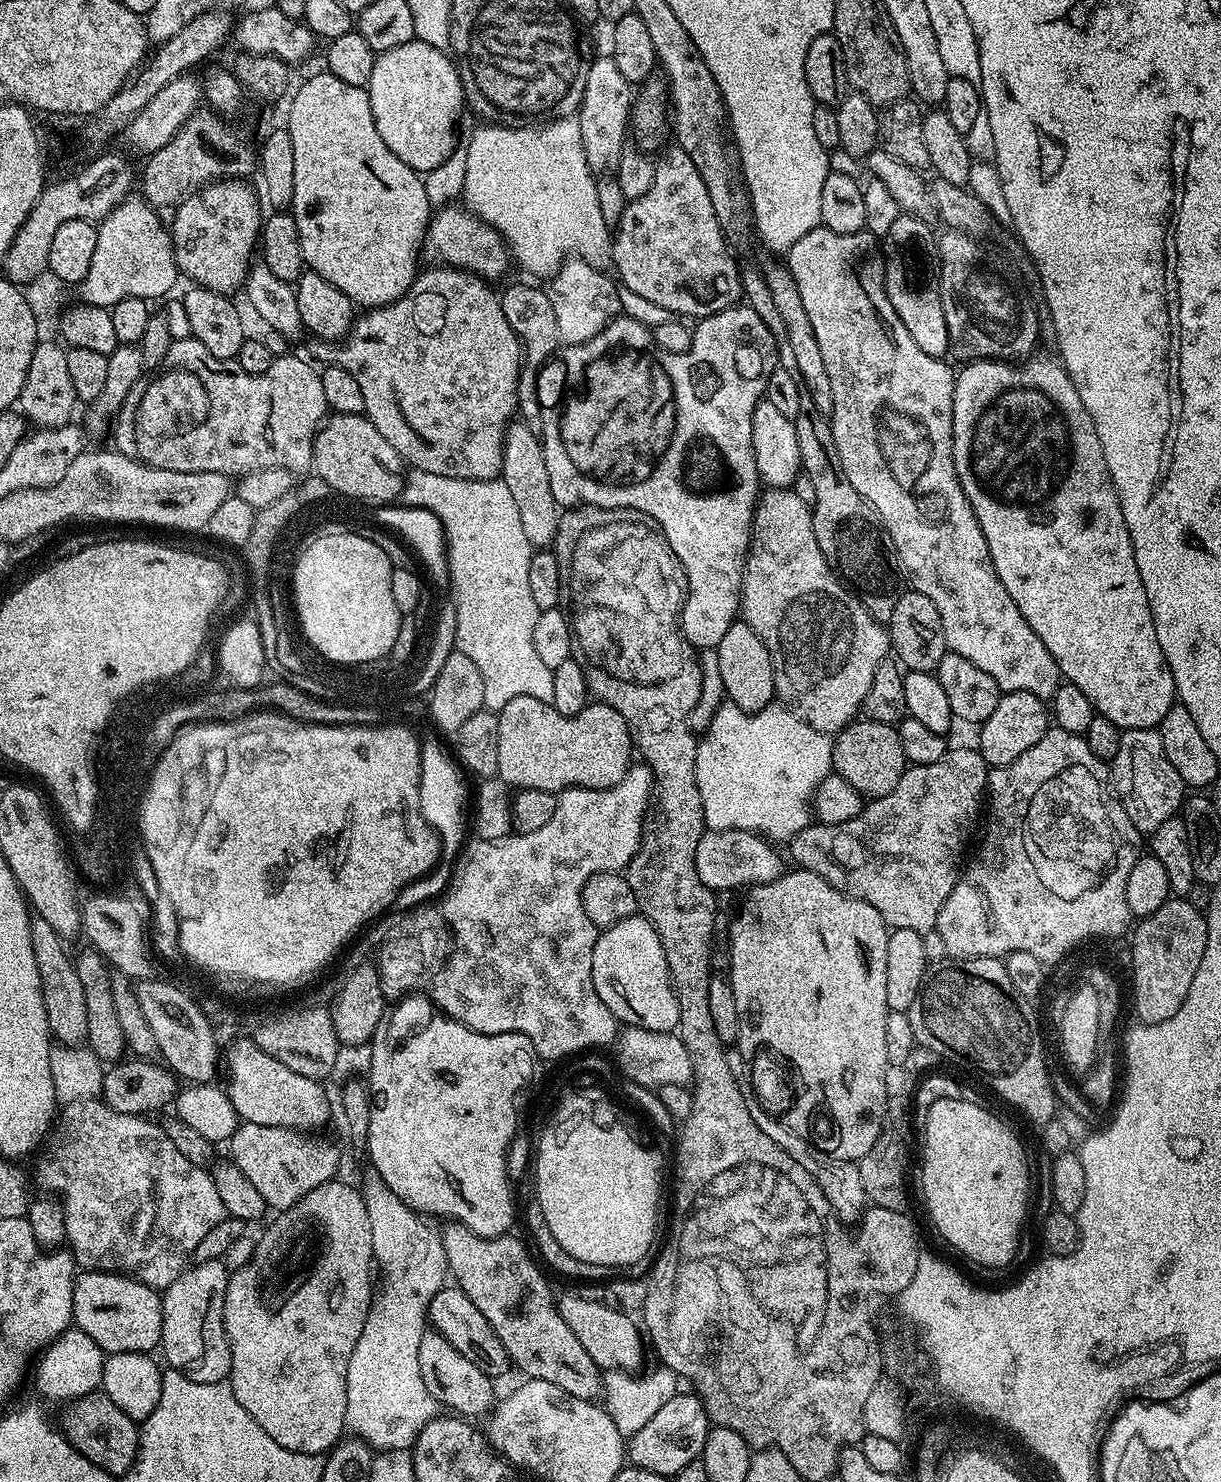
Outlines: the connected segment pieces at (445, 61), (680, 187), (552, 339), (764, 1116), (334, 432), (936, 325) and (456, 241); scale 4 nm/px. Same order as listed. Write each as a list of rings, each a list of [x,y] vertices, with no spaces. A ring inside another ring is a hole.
[[[414,39],[379,53],[374,74],[370,74],[367,86],[370,110],[382,142],[386,142],[406,166],[421,174],[434,170],[434,166],[442,166],[442,162],[450,158],[460,117],[466,108],[464,81],[460,78],[460,68],[452,65],[451,59],[445,49]]]
[[[677,146],[667,148],[659,153],[661,156],[656,160],[656,173],[650,190],[646,190],[642,198],[629,200],[622,218],[614,226],[612,268],[619,283],[625,289],[628,287],[634,295],[641,296],[646,303],[656,308],[665,308],[668,311],[665,313],[680,318],[707,318],[741,303],[742,268],[740,264],[736,265],[732,257],[733,249],[720,229],[702,175],[698,174],[697,167],[685,150]]]
[[[514,284],[501,293],[500,305],[510,328],[519,338],[523,362],[520,367],[519,380],[516,383],[517,415],[520,422],[529,427],[530,434],[540,438],[542,434],[541,406],[542,397],[538,390],[538,368],[544,363],[561,345],[558,334],[557,314],[554,312],[553,303],[547,291],[543,287],[530,286],[528,284]]]
[[[736,1050],[729,1051],[728,1061],[730,1070],[738,1082],[738,1090],[742,1090],[742,1098],[746,1101],[746,1110],[750,1110],[750,1118],[754,1118],[758,1130],[762,1130],[762,1134],[767,1134],[774,1142],[778,1142],[778,1146],[782,1146],[782,1150],[786,1150],[786,1154],[790,1154],[790,1158],[794,1158],[794,1162],[798,1162],[798,1166],[802,1166],[802,1170],[806,1170],[806,1174],[810,1174],[810,1178],[814,1178],[814,1182],[818,1182],[822,1194],[826,1194],[833,1213],[840,1221],[859,1221],[866,1211],[866,1197],[862,1190],[862,1174],[859,1163],[851,1160],[842,1161],[833,1155],[821,1152],[806,1137],[800,1137],[791,1132],[784,1124],[783,1119],[760,1108],[749,1076],[749,1061]]]
[[[341,412],[329,415],[320,425],[316,439],[312,441],[312,468],[315,475],[325,481],[327,487],[334,493],[341,492],[352,500],[361,500],[364,504],[373,506],[388,506],[401,499],[404,490],[406,465],[404,459],[378,434],[374,422],[370,422],[363,414],[342,414]]]
[[[902,214],[882,237],[884,261],[884,289],[890,298],[890,306],[902,318],[910,338],[921,350],[941,358],[949,355],[946,314],[942,314],[940,274],[938,271],[938,236],[932,233],[927,219]]]
[[[456,202],[439,209],[429,219],[428,232],[424,235],[422,245],[422,260],[428,266],[462,268],[489,282],[502,279],[507,274],[508,267],[513,267],[514,264],[504,235]]]

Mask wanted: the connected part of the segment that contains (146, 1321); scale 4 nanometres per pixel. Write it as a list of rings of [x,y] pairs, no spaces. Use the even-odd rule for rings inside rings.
[[[81,1271],[74,1280],[72,1319],[105,1354],[147,1352],[160,1348],[162,1296],[159,1291],[119,1272]]]

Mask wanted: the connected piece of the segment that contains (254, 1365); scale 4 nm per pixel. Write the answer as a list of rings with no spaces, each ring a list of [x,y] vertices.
[[[340,1179],[327,1180],[322,1186],[310,1190],[310,1194],[306,1194],[306,1198],[299,1200],[290,1210],[291,1214],[316,1212],[322,1216],[321,1220],[326,1220],[327,1225],[330,1226],[332,1248],[324,1258],[324,1264],[316,1272],[316,1275],[304,1282],[301,1292],[295,1292],[295,1294],[283,1297],[281,1304],[284,1305],[277,1312],[271,1312],[267,1308],[266,1300],[256,1296],[258,1265],[251,1260],[246,1262],[246,1266],[235,1269],[229,1275],[226,1288],[226,1302],[224,1303],[224,1325],[226,1326],[226,1338],[230,1342],[230,1362],[232,1363],[230,1383],[234,1390],[234,1396],[238,1398],[238,1402],[242,1405],[242,1410],[246,1410],[246,1414],[250,1414],[250,1418],[254,1418],[254,1422],[258,1422],[258,1426],[262,1426],[262,1430],[266,1430],[266,1434],[270,1434],[270,1438],[274,1438],[274,1442],[278,1442],[278,1446],[282,1446],[291,1452],[301,1452],[311,1456],[327,1453],[335,1448],[345,1435],[344,1419],[350,1415],[350,1409],[346,1402],[346,1370],[350,1366],[350,1354],[354,1354],[354,1346],[358,1346],[358,1338],[362,1338],[362,1330],[366,1326],[366,1318],[369,1312],[371,1312],[374,1303],[374,1284],[372,1288],[374,1257],[372,1255],[372,1239],[370,1238],[370,1214],[368,1213],[368,1207],[364,1201],[361,1189],[359,1187],[351,1188],[346,1181]]]

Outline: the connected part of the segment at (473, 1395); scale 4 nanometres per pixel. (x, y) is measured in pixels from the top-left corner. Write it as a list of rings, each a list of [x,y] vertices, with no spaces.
[[[435,1330],[425,1331],[422,1342],[418,1342],[418,1370],[422,1370],[422,1382],[426,1382],[426,1390],[436,1399],[437,1405],[444,1404],[449,1413],[461,1418],[473,1418],[472,1416],[483,1417],[491,1413],[494,1407],[492,1400],[493,1377],[488,1376],[470,1358],[458,1354],[454,1346],[444,1335]]]

